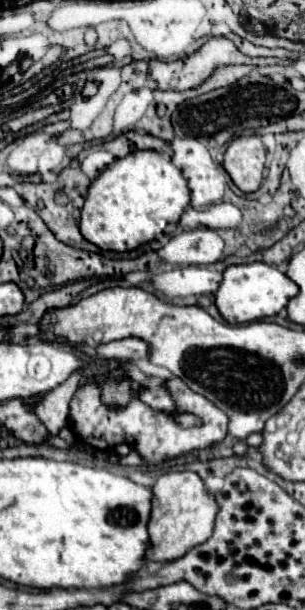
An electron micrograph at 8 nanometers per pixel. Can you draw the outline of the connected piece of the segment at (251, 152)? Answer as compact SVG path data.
M257 135L239 137L229 143L223 167L243 193L259 189L265 169L265 153L265 145Z

